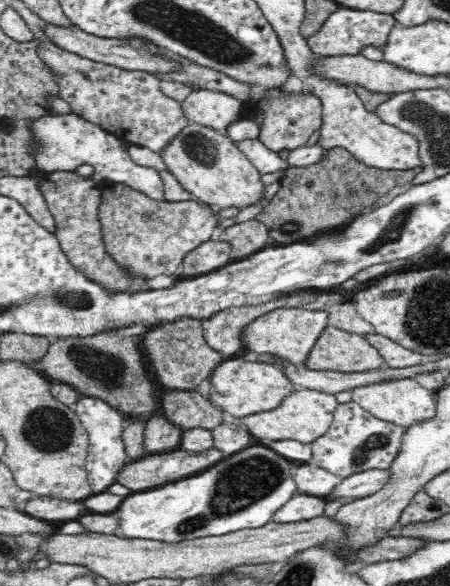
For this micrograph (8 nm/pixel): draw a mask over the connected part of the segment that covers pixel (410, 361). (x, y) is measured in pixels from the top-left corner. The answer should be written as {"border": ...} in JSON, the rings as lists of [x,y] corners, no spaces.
{"border":[[[382,334],[364,335],[384,356],[386,365],[393,368],[414,367],[425,362],[426,358],[417,351],[402,347]]]}

